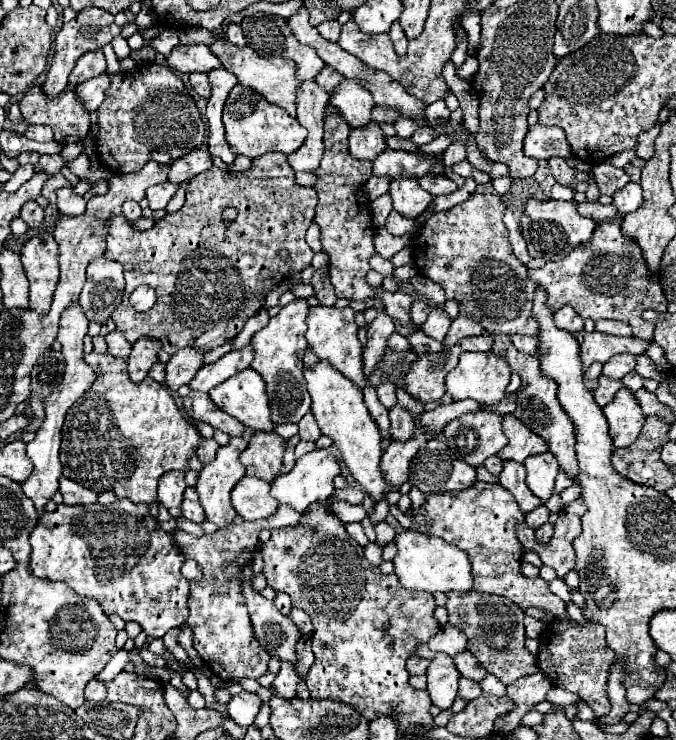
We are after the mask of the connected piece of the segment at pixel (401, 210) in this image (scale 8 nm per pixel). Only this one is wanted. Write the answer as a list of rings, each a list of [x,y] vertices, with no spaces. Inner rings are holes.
[[[412,178],[392,180],[390,182],[390,196],[394,200],[394,210],[400,216],[410,218],[410,220],[418,218],[432,202],[432,196],[420,188],[418,180],[412,180]]]

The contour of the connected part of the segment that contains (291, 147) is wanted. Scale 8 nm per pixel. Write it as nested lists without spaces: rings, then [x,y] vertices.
[[[236,84],[224,104],[224,128],[226,128],[226,140],[236,156],[248,156],[258,158],[268,152],[282,152],[292,154],[304,144],[306,128],[292,118],[284,108],[270,104],[264,96],[256,94],[252,88],[244,88],[242,84]]]

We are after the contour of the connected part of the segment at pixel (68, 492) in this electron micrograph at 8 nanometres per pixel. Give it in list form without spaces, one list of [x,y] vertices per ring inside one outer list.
[[[68,478],[60,480],[60,494],[64,496],[64,504],[70,504],[70,506],[74,506],[74,504],[94,504],[96,498],[98,498],[96,492],[92,492],[92,490],[84,488],[84,486],[68,480]]]

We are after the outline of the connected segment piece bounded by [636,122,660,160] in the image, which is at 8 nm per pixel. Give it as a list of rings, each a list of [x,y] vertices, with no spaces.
[[[658,122],[658,124],[654,124],[654,128],[650,128],[648,132],[640,134],[638,148],[636,148],[638,158],[642,158],[642,160],[652,158],[652,154],[654,154],[654,140],[656,140],[656,136],[658,136],[658,134],[660,134],[660,122]]]

